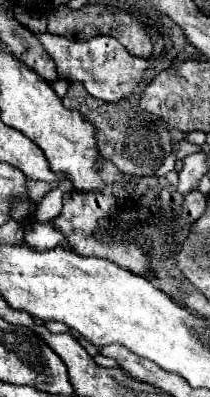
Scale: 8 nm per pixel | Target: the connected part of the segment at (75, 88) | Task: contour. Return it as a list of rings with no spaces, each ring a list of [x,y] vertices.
[[[73,82],[69,86],[69,92],[63,96],[63,106],[79,110],[95,126],[99,154],[111,160],[123,174],[153,176],[157,168],[163,164],[163,160],[173,152],[171,134],[165,128],[167,124],[163,120],[157,120],[155,116],[133,110],[129,100],[103,102],[89,96],[89,92],[85,92],[85,86],[81,82]]]

